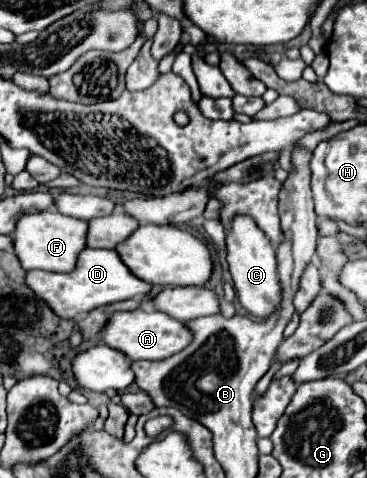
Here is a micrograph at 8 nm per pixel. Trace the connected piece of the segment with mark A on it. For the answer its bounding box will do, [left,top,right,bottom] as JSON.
[99,310,191,360]

